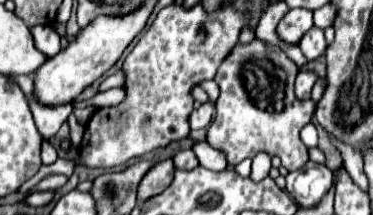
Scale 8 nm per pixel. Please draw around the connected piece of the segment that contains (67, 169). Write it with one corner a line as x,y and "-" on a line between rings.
59,157
54,163
50,165
42,165
39,171
32,178
22,184
22,186
18,189
18,192
28,192
28,190
38,184
40,180
52,174
63,174
69,178
73,174
74,169
75,158
68,159

